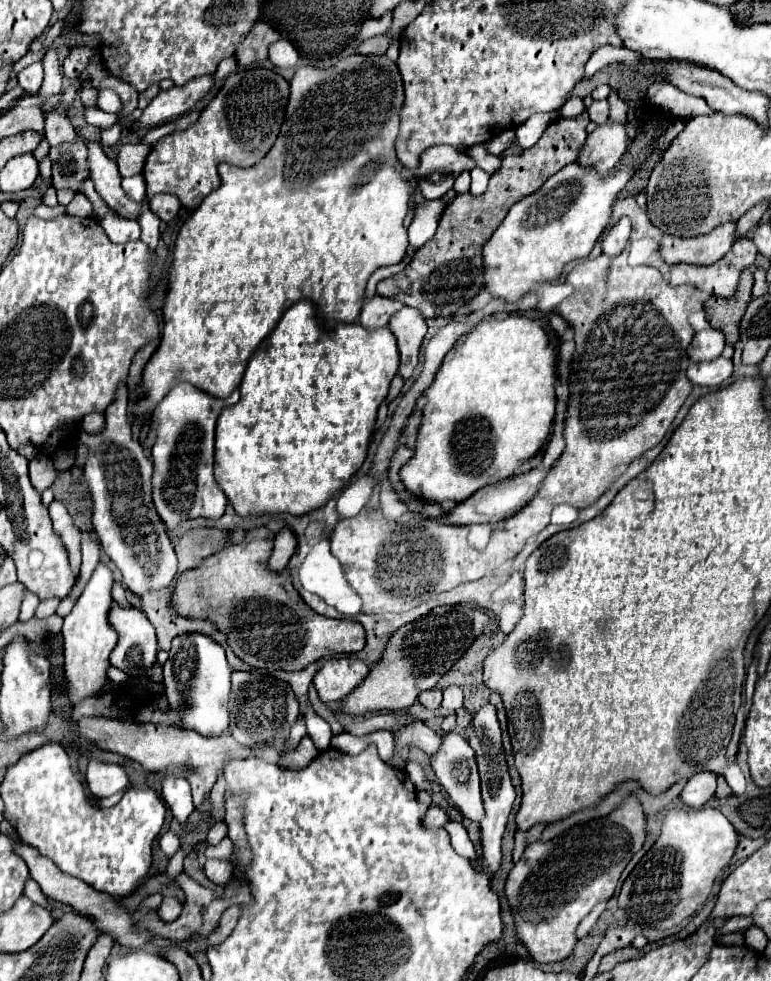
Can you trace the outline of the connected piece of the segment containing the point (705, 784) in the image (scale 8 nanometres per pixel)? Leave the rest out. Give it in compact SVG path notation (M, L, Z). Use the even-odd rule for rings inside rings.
M702 771L688 779L688 783L680 793L680 799L684 805L698 809L704 807L714 797L714 791L716 791L716 773Z

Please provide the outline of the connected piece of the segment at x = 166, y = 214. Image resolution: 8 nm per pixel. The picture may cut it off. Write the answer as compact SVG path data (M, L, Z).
M154 195L150 199L150 211L156 213L162 221L174 219L178 209L180 209L180 201L174 195Z

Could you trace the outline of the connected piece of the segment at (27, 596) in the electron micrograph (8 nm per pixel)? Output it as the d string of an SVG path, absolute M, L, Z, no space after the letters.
M26 590L24 593L24 598L22 601L22 609L20 609L18 620L26 621L26 619L30 619L30 617L34 615L34 611L36 611L38 603L40 603L40 599L38 599L38 597L36 597L35 594Z

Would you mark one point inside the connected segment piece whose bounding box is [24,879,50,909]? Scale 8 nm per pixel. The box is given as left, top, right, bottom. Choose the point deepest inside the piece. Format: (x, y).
(32, 891)

